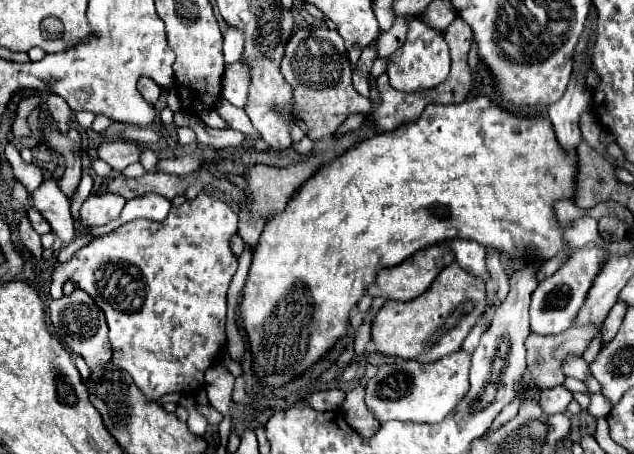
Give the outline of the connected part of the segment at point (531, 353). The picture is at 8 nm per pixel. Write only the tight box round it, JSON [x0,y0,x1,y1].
[526,326,598,390]

